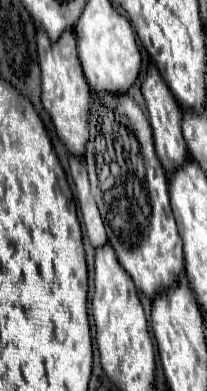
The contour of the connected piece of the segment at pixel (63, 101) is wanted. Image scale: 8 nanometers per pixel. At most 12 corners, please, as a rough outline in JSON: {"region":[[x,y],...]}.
{"region":[[38,28],[42,104],[60,140],[84,154],[92,92],[74,32]]}

